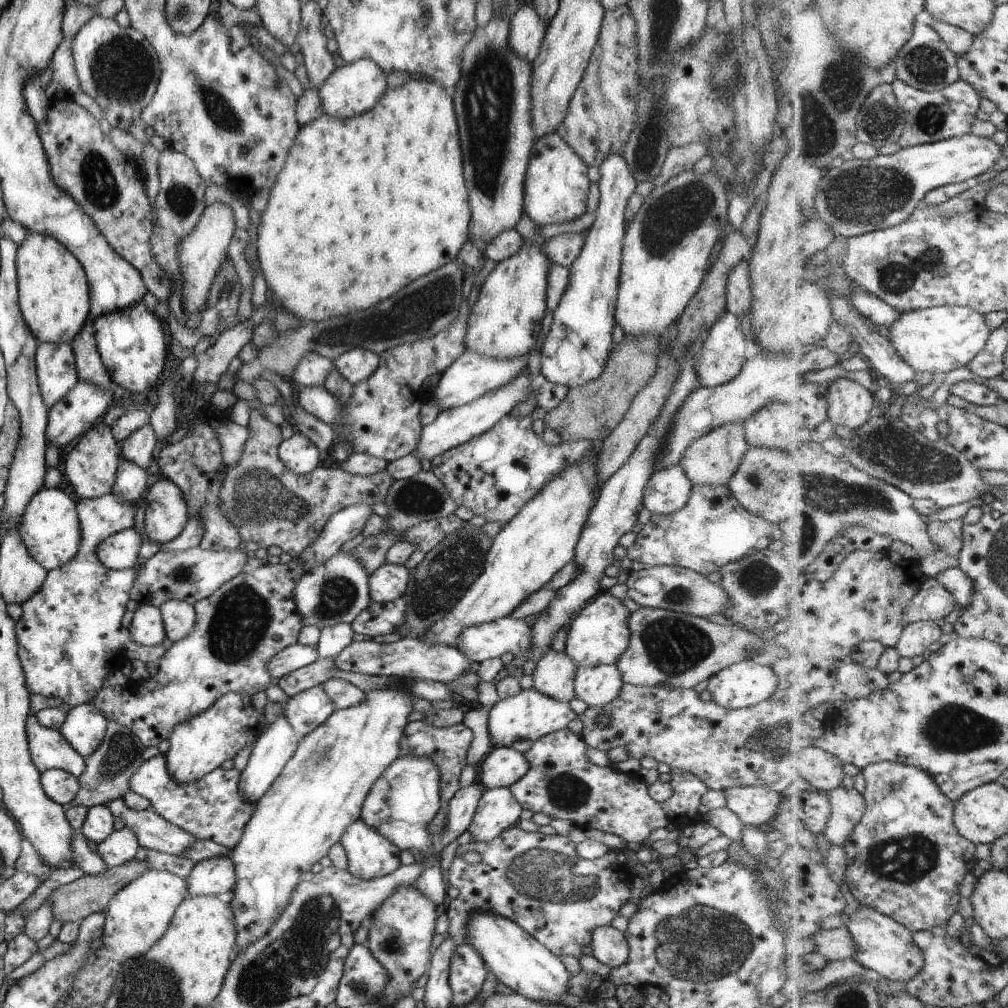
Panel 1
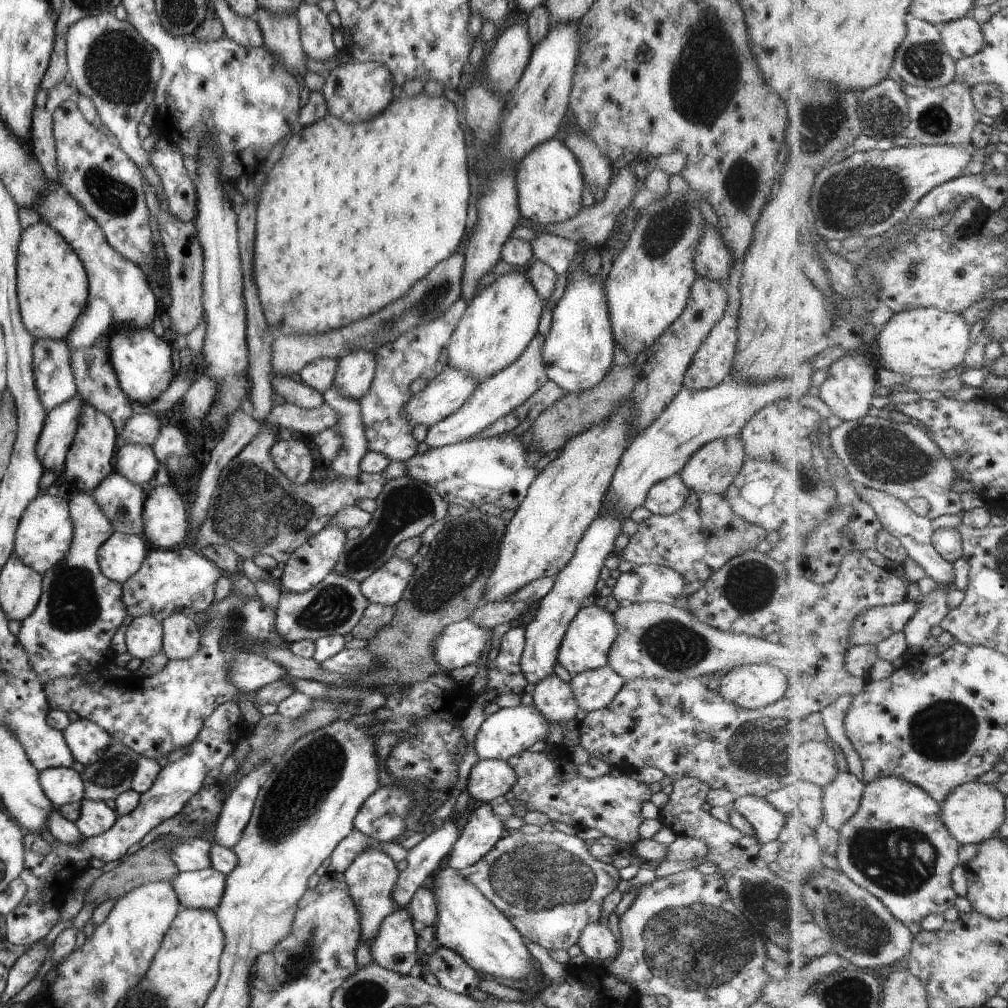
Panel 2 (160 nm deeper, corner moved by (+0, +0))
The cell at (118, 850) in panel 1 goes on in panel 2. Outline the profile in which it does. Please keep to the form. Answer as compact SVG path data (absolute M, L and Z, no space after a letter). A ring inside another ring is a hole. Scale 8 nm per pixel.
M235 702L219 704L205 718L197 736L185 744L186 752L175 761L168 762L157 774L151 787L142 793L139 804L127 815L117 816L109 830L95 837L83 837L74 847L61 842L45 842L40 834L27 833L23 836L23 870L18 878L25 884L24 898L5 915L5 939L15 946L31 946L46 939L51 928L58 922L58 911L64 899L74 889L75 879L87 870L90 858L104 863L121 859L127 849L138 843L151 829L173 817L183 804L197 793L209 770L220 767L234 751L238 742L249 734L247 726L239 719L239 708Z

